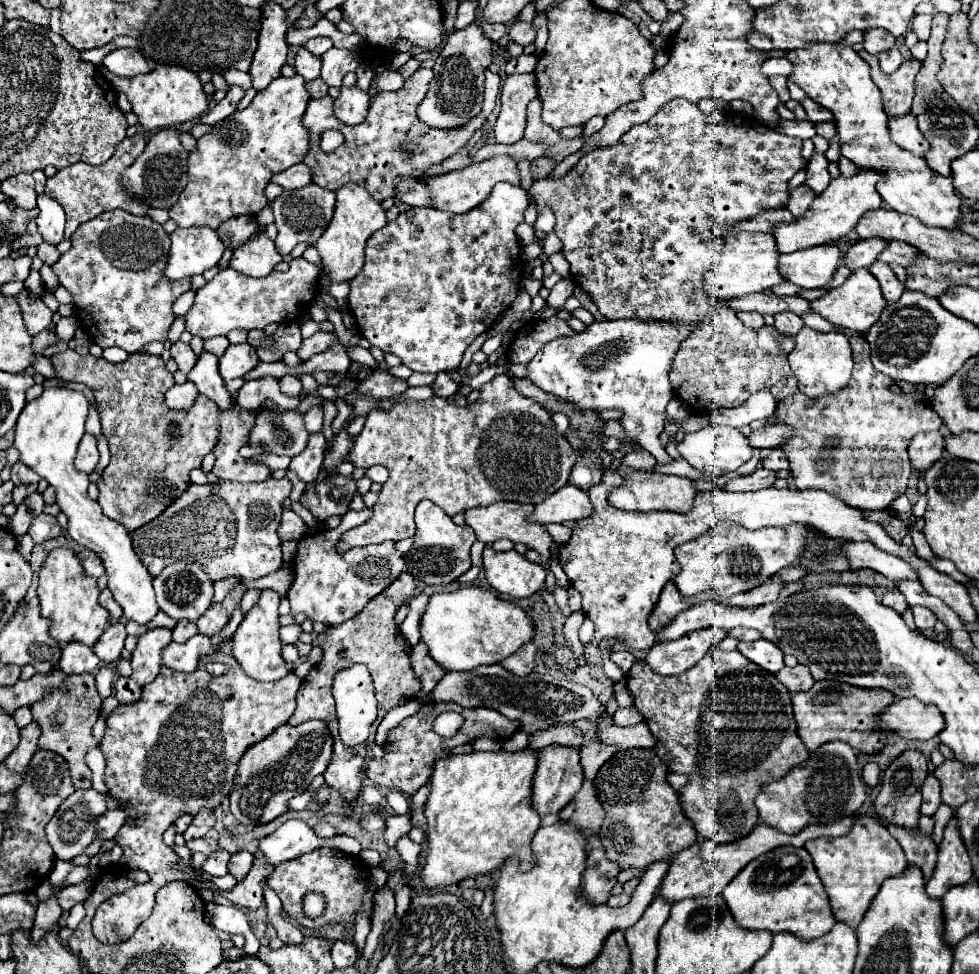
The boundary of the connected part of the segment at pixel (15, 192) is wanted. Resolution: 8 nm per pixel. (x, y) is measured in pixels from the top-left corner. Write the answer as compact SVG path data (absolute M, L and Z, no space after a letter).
M19 173L15 177L9 177L1 181L1 191L13 199L15 205L23 209L33 209L35 207L35 179L29 173Z

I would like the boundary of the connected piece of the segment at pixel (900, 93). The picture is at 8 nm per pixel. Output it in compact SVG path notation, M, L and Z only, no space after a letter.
M861 51L859 53L863 57L863 61L869 63L871 67L871 77L873 83L879 87L881 95L883 95L883 105L885 105L885 113L887 115L903 115L911 111L911 101L913 101L913 91L915 91L915 78L919 73L921 63L911 57L903 60L899 71L885 75L879 69L879 61L875 55Z

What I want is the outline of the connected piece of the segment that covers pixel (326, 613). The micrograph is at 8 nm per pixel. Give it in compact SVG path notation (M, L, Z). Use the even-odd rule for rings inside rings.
M369 507L361 511L347 511L337 529L319 531L299 541L299 549L293 559L295 579L287 593L293 615L305 613L311 621L323 621L325 625L339 625L357 615L369 603L369 599L385 591L407 569L405 555L395 549L395 541L385 541L383 545L369 545L361 549L349 549L345 555L339 555L335 551L341 533L349 531L351 527L357 527L371 515L373 513Z

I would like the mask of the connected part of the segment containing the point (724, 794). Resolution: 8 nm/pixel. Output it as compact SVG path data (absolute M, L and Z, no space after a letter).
M715 647L699 661L699 665L687 669L687 673L681 673L679 677L653 673L645 661L635 661L627 677L627 689L633 697L633 705L657 739L655 753L669 761L673 773L685 773L689 777L689 783L679 791L679 797L687 817L703 839L729 843L745 837L759 821L755 809L759 785L783 777L791 765L799 765L809 757L809 751L797 735L789 691L775 675L747 661L737 649L721 651Z

